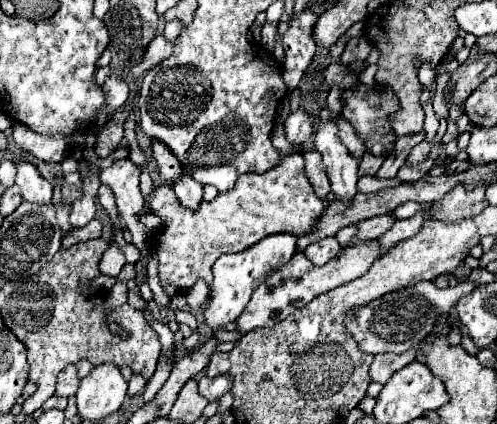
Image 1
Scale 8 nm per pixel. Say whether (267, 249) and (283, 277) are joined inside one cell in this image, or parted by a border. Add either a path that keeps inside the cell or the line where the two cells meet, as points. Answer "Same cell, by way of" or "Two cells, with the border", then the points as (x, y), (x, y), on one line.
Two cells, with the border (242, 313), (242, 310), (250, 301), (254, 290), (257, 290), (258, 286), (265, 282), (266, 278), (269, 278), (278, 268), (286, 265), (297, 251)

